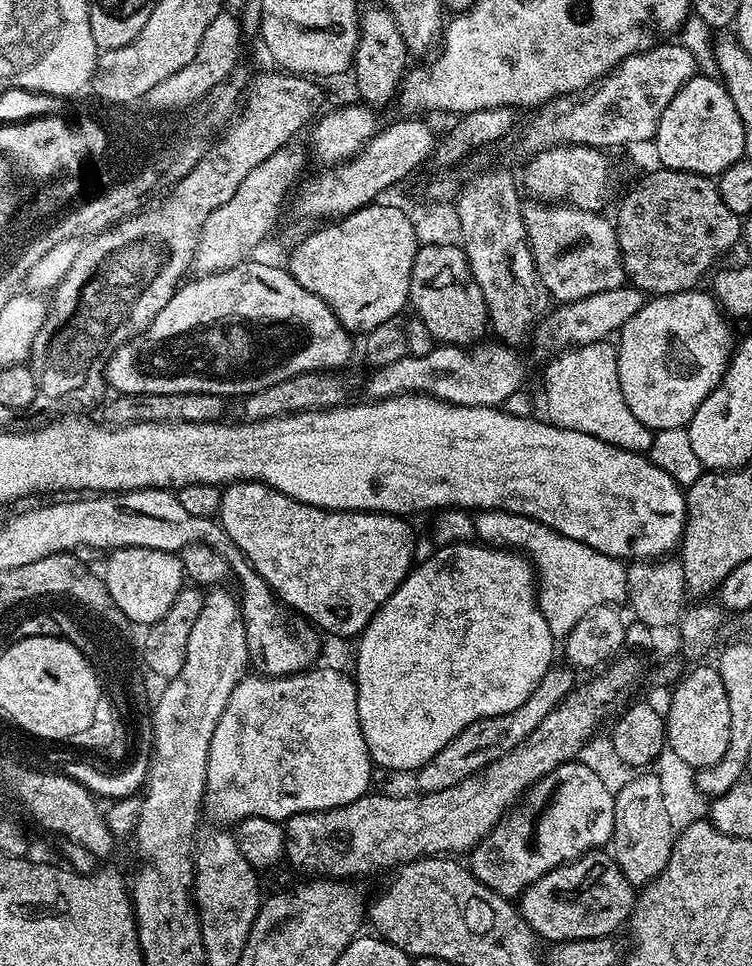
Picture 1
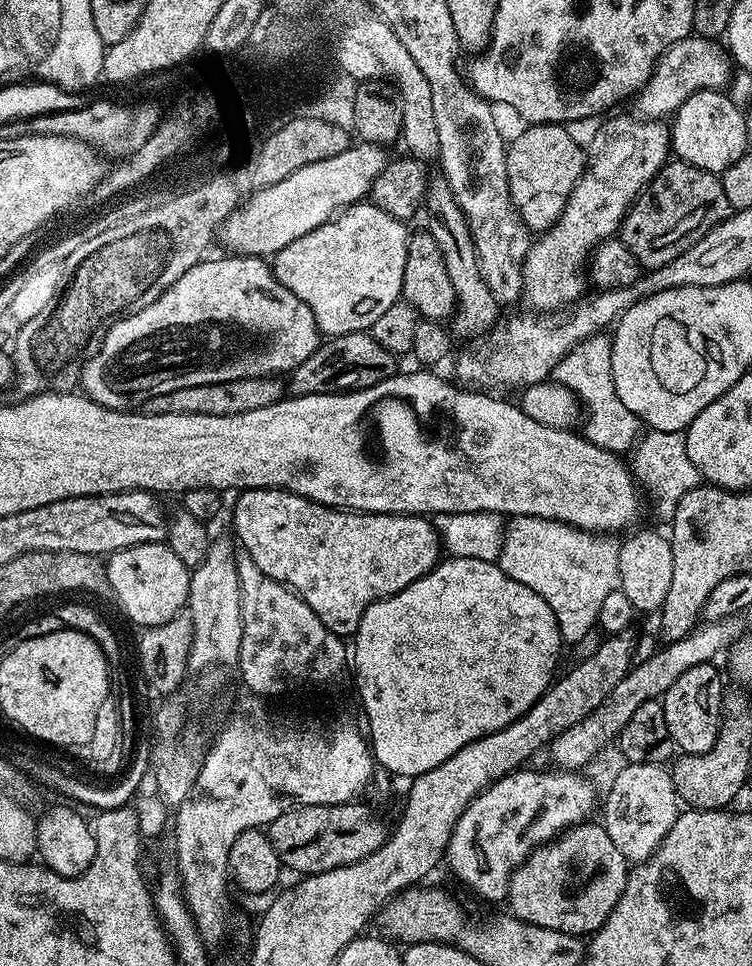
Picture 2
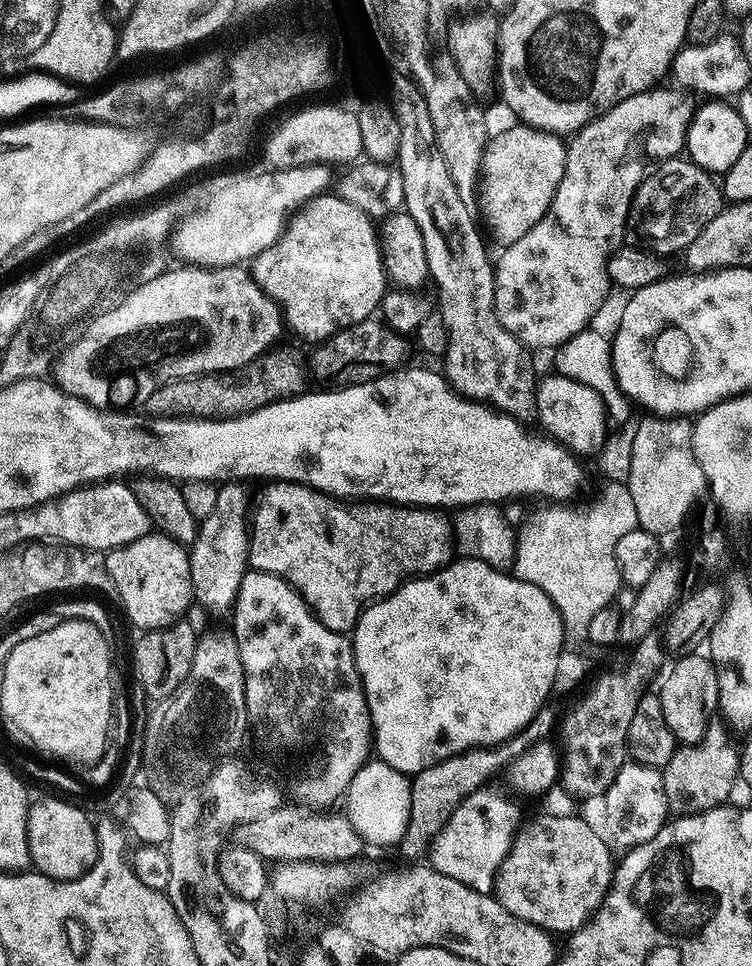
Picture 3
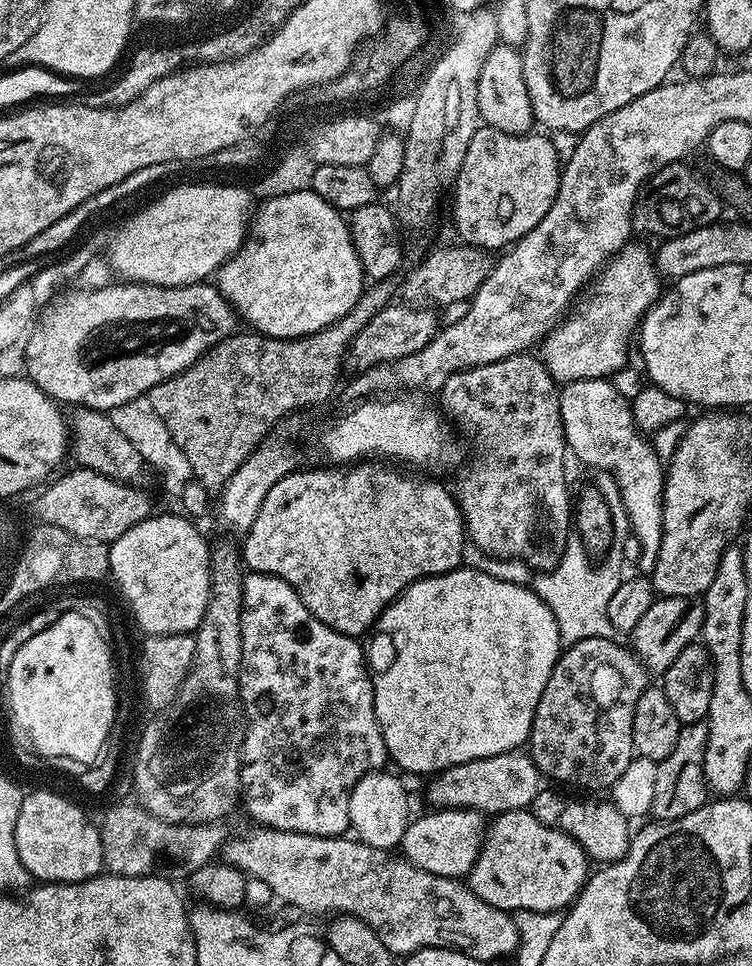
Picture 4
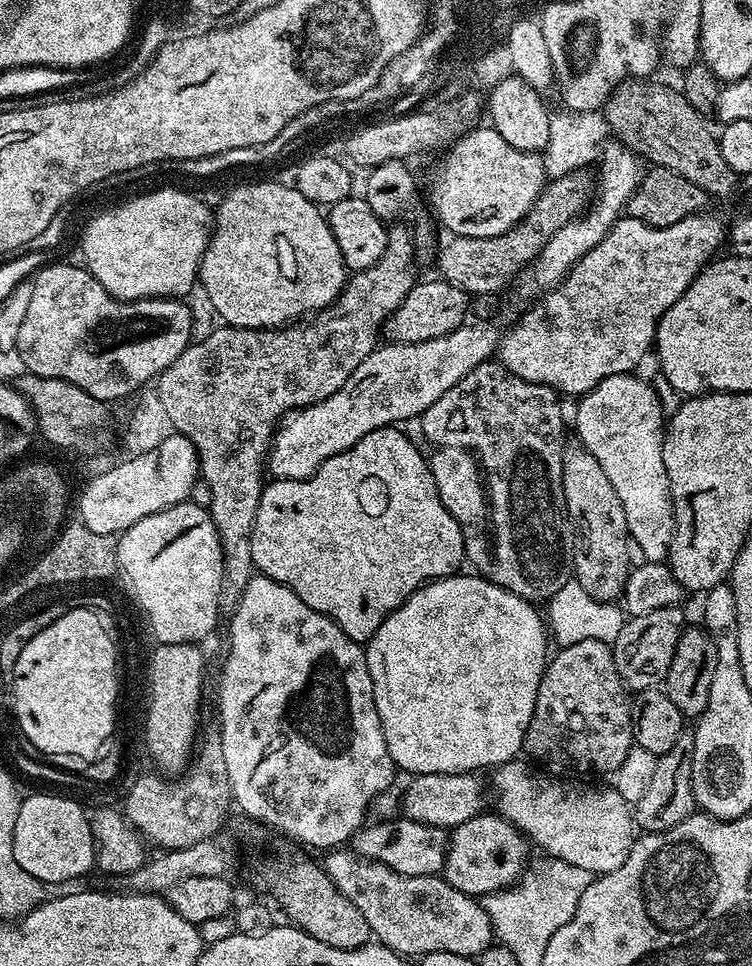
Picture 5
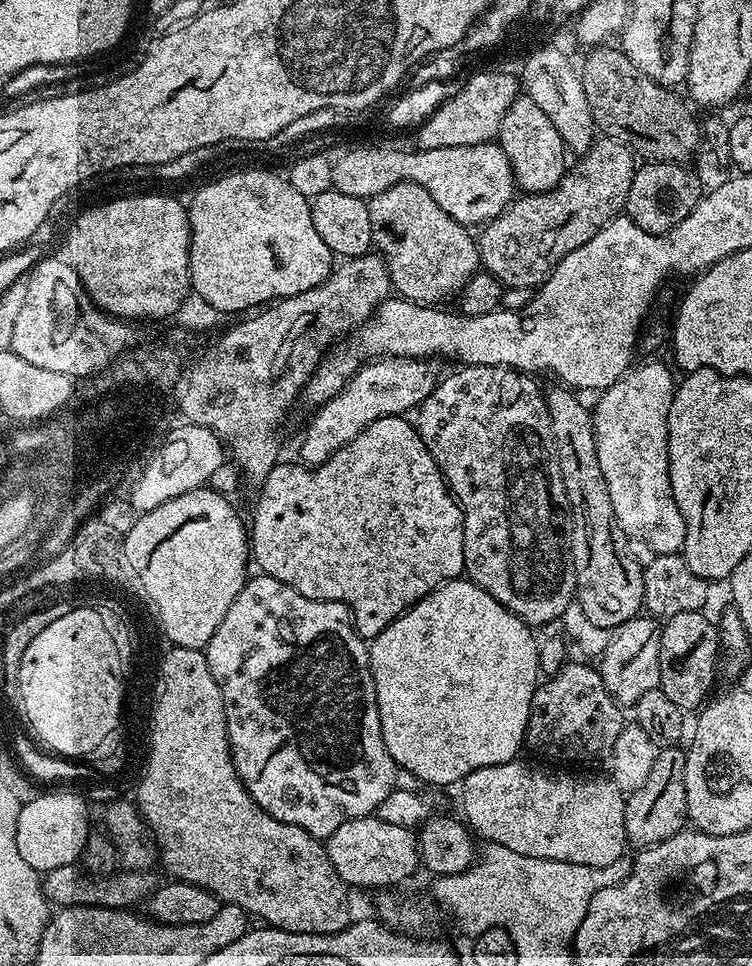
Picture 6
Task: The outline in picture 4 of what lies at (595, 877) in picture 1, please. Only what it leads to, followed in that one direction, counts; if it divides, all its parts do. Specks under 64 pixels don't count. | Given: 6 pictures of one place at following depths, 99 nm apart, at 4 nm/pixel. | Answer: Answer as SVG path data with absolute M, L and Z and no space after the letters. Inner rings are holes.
M528 808L499 813L487 825L484 844L474 866L468 871L466 883L482 902L503 912L560 912L575 902L590 875L590 861L582 846L562 830L544 824Z

